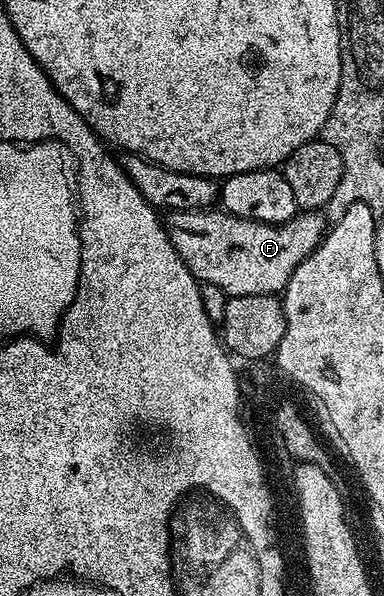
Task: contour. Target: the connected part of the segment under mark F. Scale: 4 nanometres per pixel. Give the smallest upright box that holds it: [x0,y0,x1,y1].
[164,210,325,298]

